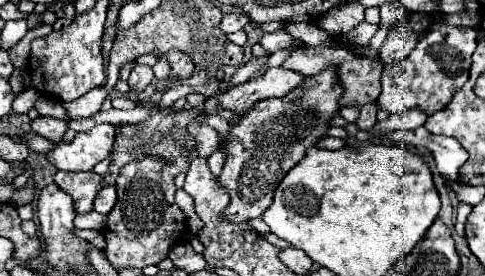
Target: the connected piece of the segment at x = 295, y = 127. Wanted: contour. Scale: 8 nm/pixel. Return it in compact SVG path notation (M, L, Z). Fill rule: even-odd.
M327 68L321 74L305 78L303 86L283 98L257 102L251 112L233 122L231 138L225 146L225 166L219 176L231 196L231 204L225 208L227 220L249 222L263 216L271 206L273 192L281 178L303 158L307 148L315 146L315 142L327 134L327 122L339 112L341 92L343 88L335 68Z

